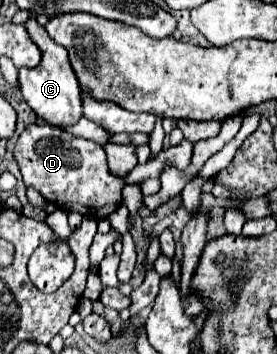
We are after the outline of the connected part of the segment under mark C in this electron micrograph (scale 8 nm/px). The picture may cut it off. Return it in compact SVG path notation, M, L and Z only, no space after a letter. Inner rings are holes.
M34 17L28 19L26 29L32 37L32 41L38 45L38 49L42 51L42 61L38 67L34 69L18 69L18 87L22 91L24 101L34 109L34 113L38 117L42 117L44 121L48 121L50 125L72 125L82 117L82 93L78 87L78 79L70 67L68 61L68 51L60 45L56 45L48 33L44 31L44 27L40 27L36 23Z

